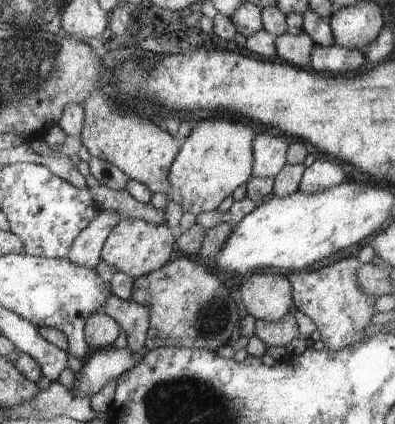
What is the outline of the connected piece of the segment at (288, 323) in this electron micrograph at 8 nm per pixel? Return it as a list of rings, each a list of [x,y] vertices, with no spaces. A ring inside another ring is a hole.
[[[290,312],[276,321],[257,319],[255,320],[255,335],[265,343],[266,347],[286,345],[292,339],[298,338],[298,324]]]

